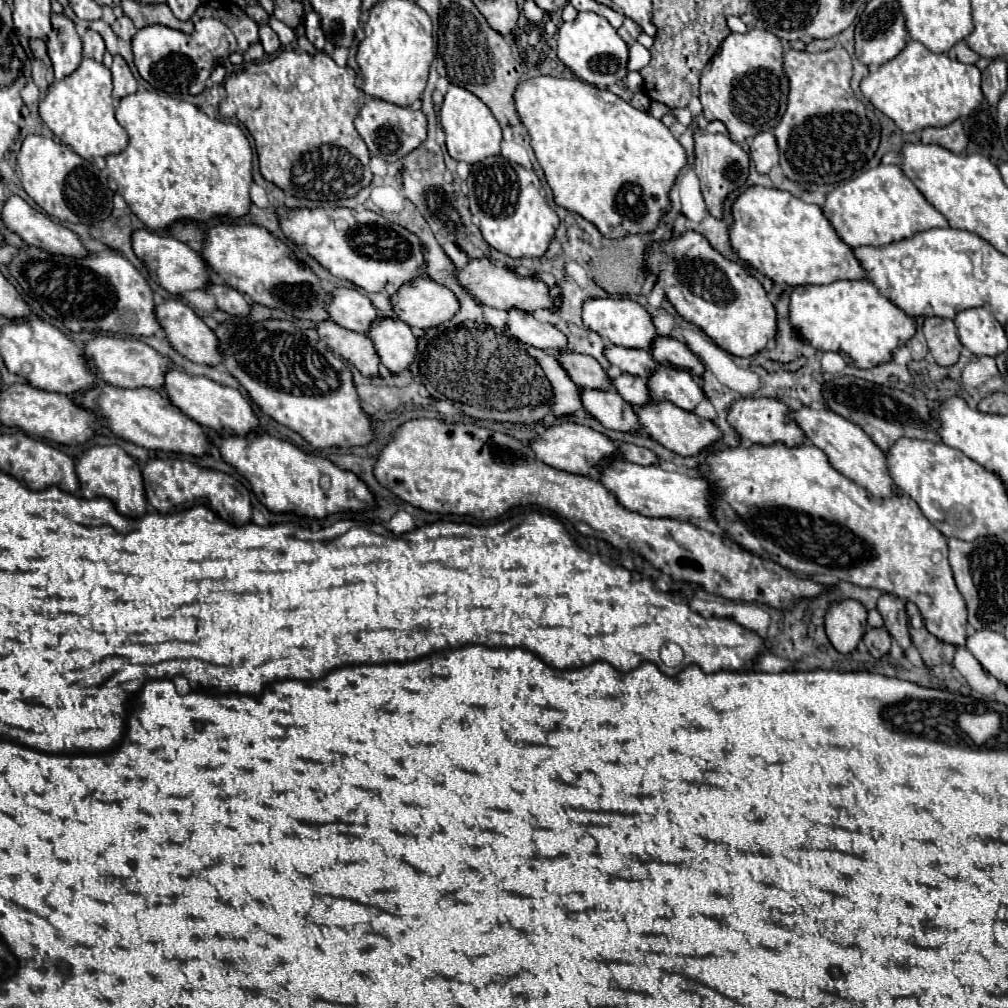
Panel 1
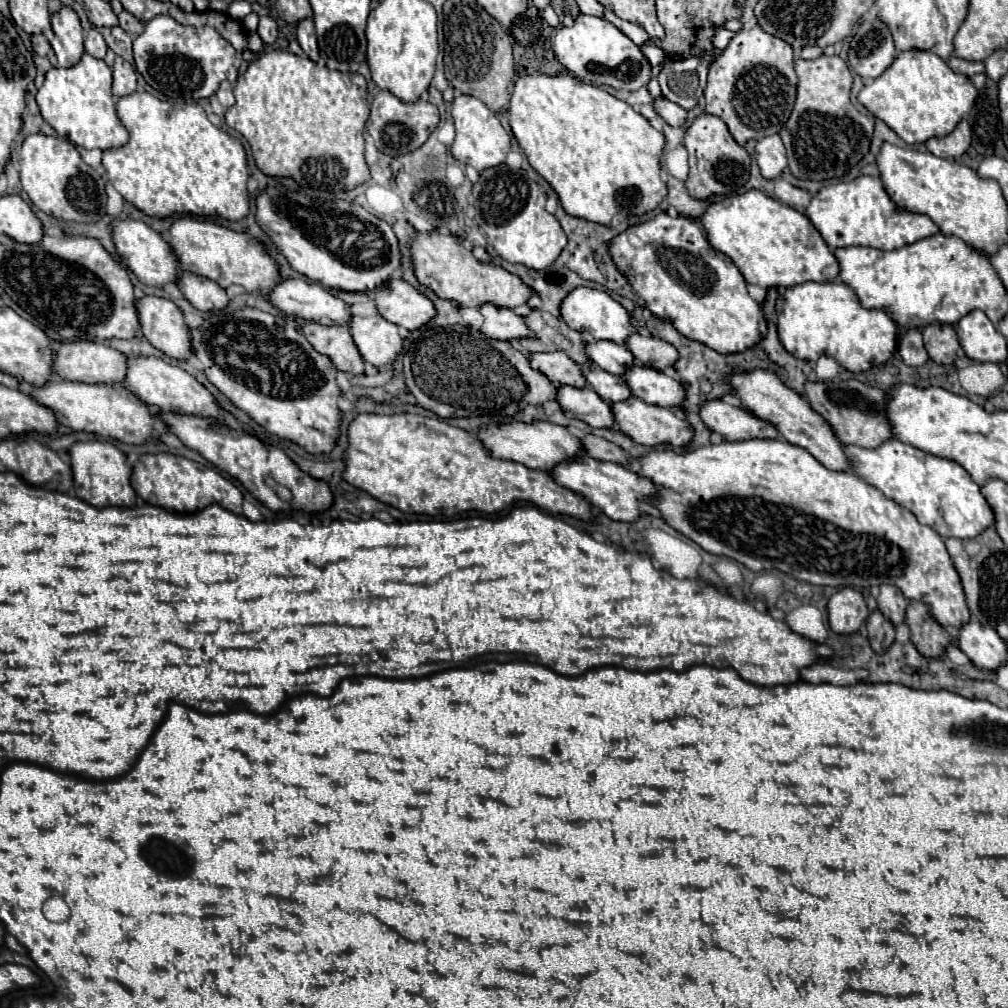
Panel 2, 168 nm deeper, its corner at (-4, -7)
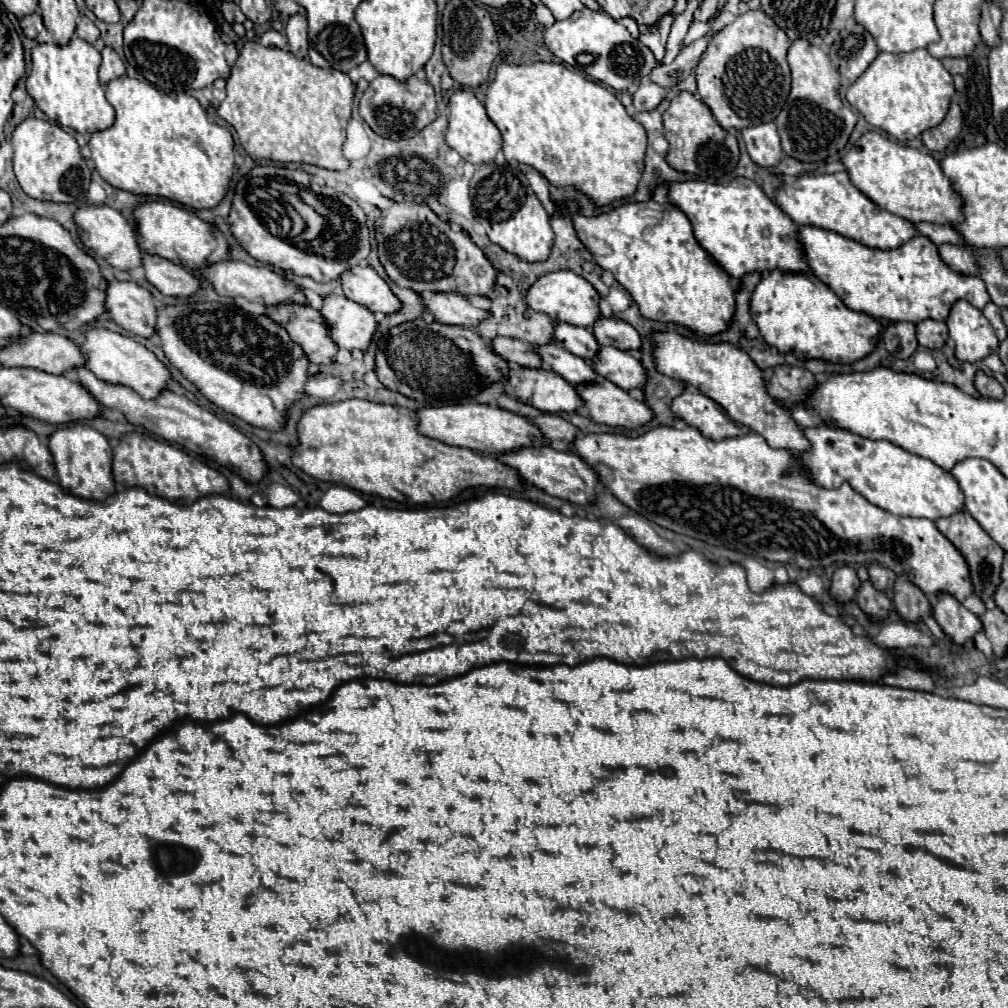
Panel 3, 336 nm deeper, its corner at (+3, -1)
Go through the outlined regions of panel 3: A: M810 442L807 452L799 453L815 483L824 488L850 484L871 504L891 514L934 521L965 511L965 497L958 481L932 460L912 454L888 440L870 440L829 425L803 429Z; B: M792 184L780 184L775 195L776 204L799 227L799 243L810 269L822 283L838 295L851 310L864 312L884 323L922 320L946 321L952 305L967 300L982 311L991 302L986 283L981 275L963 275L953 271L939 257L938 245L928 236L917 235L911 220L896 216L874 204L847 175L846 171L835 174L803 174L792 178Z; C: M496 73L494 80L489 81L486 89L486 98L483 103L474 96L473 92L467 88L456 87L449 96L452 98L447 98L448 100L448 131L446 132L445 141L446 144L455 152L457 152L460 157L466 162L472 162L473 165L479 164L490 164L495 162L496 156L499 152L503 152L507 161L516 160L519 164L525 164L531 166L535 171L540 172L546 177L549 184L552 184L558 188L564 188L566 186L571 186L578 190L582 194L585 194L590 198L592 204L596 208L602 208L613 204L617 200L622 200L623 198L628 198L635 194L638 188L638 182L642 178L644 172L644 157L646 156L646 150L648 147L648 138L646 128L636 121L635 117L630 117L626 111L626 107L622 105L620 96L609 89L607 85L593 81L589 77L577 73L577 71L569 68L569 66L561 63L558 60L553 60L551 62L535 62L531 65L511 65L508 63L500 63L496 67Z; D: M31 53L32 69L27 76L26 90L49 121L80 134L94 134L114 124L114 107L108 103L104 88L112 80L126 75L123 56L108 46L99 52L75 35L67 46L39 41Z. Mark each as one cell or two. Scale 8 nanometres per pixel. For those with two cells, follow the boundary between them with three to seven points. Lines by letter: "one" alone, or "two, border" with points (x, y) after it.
A: one
B: two, border (800, 228), (804, 224), (815, 225), (879, 249), (897, 247), (917, 235)
C: two, border (483, 103), (487, 116), (501, 134), (501, 151)
D: two, border (101, 52), (101, 63), (97, 76), (99, 83), (104, 87)

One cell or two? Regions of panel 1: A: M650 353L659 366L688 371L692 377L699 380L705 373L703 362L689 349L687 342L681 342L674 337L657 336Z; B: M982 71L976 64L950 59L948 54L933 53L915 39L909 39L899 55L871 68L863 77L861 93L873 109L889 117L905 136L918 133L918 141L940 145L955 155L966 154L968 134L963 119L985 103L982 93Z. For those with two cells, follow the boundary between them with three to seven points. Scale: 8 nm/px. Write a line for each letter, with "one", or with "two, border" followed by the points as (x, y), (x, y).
A: one
B: two, border (962, 119), (956, 119), (940, 127), (926, 126), (918, 133)

